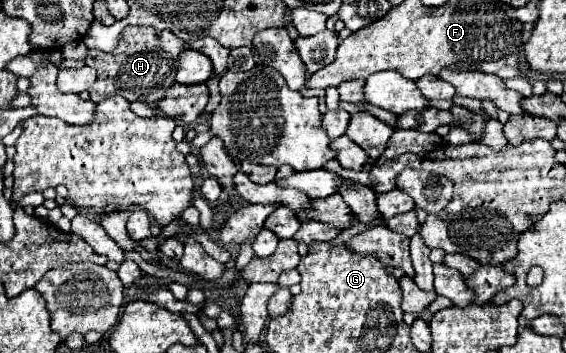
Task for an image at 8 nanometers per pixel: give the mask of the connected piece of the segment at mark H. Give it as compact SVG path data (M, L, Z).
M126 27L120 33L120 41L114 51L88 51L86 65L98 71L98 79L90 87L90 99L98 103L110 95L122 95L128 101L142 101L148 105L158 103L166 89L176 81L174 65L178 63L178 53L182 53L182 47L184 41L174 33L156 31L150 27Z

